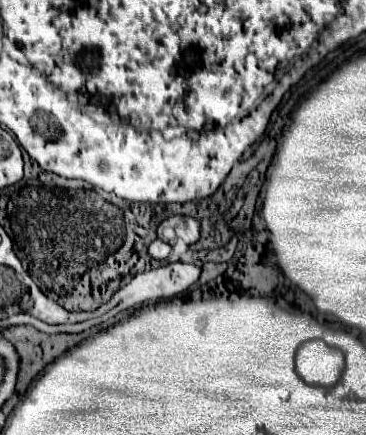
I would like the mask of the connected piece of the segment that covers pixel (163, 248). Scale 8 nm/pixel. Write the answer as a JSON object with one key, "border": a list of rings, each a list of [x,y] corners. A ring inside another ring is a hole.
{"border":[[[153,240],[151,244],[149,244],[149,256],[151,258],[155,258],[155,260],[165,260],[167,256],[169,256],[169,252],[171,252],[171,246],[167,246],[163,240]]]}

